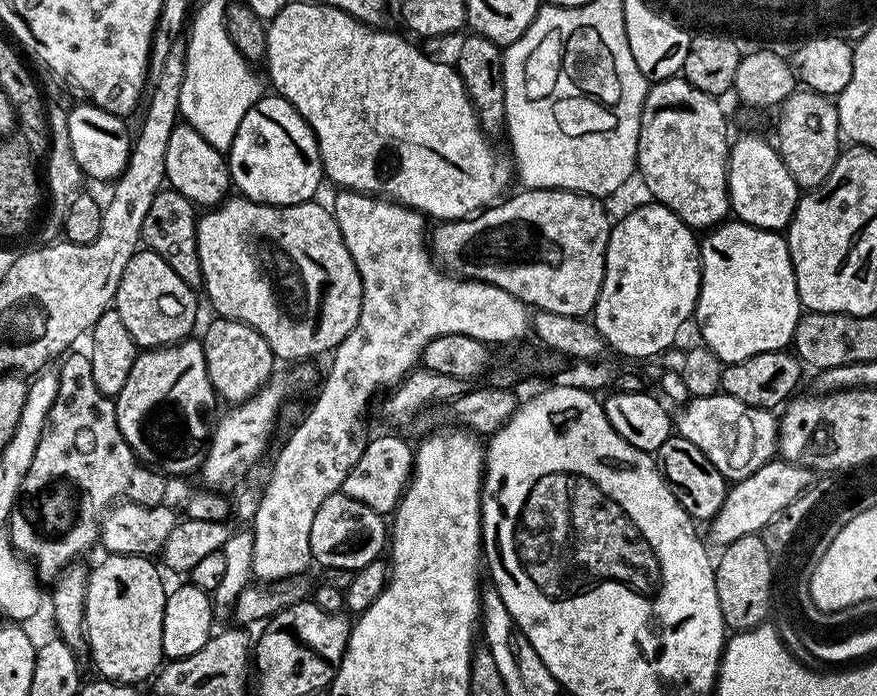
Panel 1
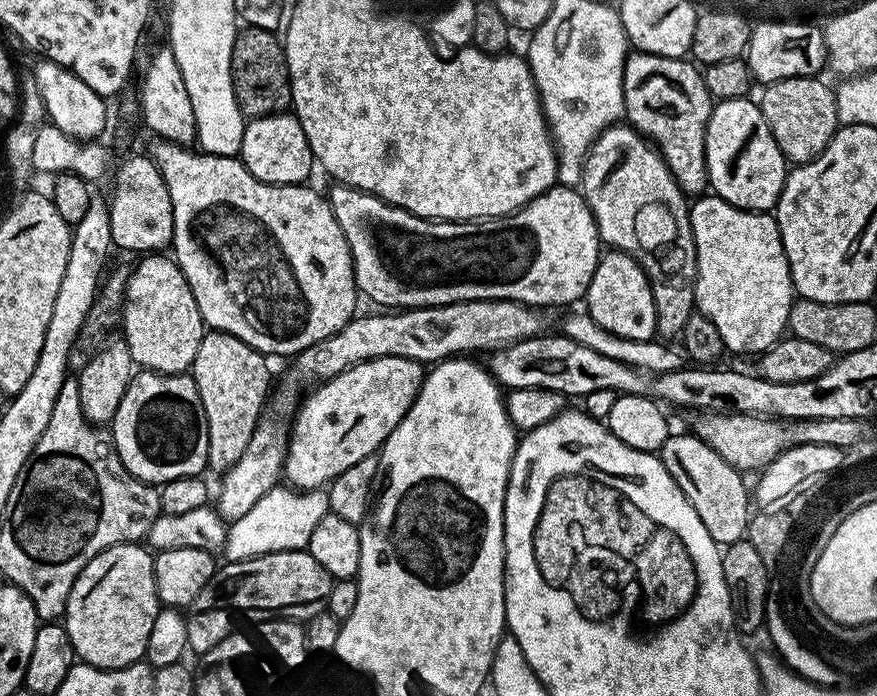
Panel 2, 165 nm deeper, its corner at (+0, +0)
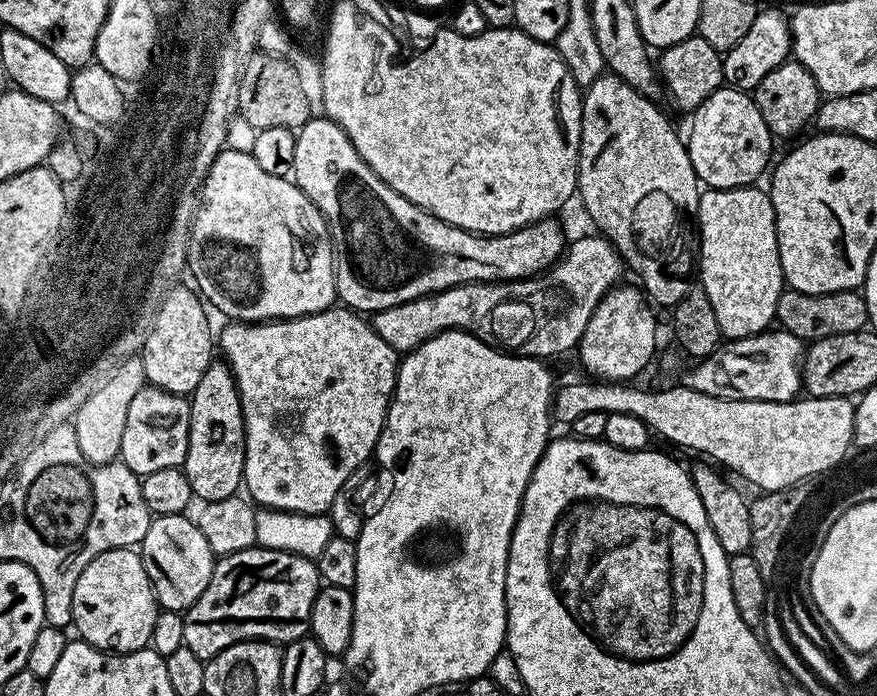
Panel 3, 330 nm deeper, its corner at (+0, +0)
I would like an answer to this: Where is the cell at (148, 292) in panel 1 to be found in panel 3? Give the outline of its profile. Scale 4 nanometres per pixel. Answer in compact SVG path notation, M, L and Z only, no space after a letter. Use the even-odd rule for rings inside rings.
M182 286L168 296L142 351L146 381L151 387L183 397L196 389L202 374L214 362L214 328L212 332L207 311L205 301L191 287Z

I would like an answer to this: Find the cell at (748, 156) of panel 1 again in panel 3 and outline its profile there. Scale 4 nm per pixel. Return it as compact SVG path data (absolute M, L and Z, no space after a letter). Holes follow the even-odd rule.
M721 86L691 113L690 120L692 129L688 136L686 132L686 143L690 162L701 185L708 188L746 188L755 185L764 171L769 171L768 159L772 156L774 137L749 93Z

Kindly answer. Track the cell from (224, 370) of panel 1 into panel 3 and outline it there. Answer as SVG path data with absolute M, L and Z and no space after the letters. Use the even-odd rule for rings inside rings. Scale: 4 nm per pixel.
M213 362L209 365L196 389L190 393L190 434L182 467L197 501L225 500L241 491L244 479L244 415L236 380L227 363Z

